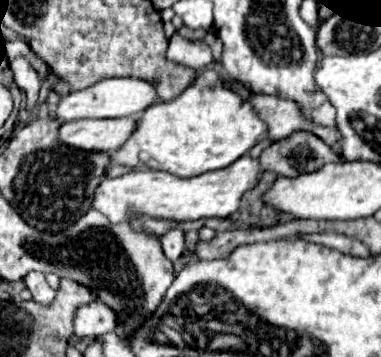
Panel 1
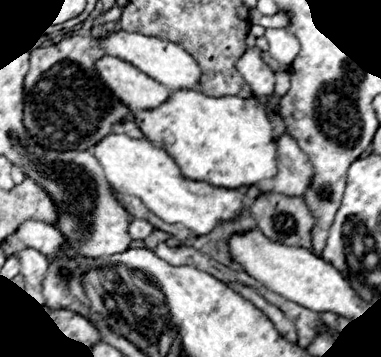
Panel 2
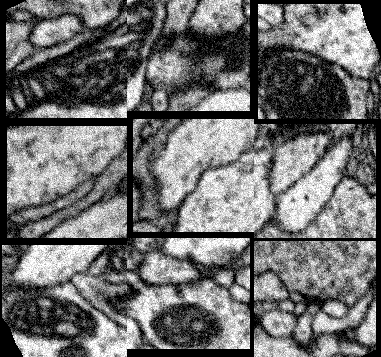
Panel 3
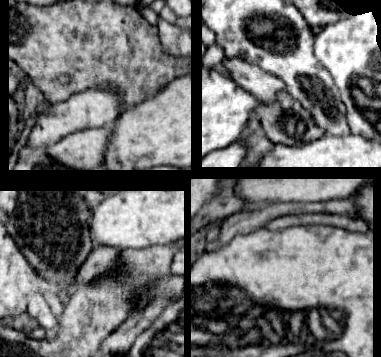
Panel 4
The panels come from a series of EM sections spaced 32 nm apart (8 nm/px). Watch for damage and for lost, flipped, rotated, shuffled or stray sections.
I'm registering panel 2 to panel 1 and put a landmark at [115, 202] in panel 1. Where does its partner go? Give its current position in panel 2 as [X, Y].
[119, 161]

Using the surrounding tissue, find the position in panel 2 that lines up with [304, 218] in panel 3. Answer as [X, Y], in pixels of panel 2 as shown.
[175, 53]

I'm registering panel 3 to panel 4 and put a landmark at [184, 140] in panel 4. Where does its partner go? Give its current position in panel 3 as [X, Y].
[222, 195]

